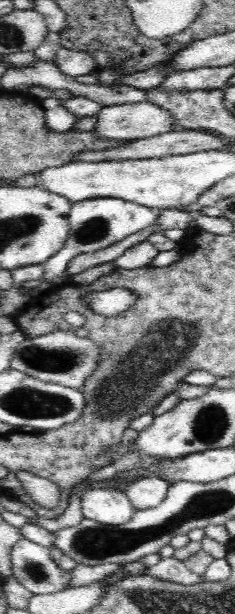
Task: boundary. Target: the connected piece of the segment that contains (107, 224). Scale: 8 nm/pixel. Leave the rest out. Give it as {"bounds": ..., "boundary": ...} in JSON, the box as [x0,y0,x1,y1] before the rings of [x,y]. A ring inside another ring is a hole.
{"bounds":[43,197,160,287],"boundary":[[[96,197],[72,202],[68,213],[69,237],[66,239],[65,245],[43,264],[45,282],[50,283],[52,287],[64,285],[67,283],[64,274],[67,272],[69,263],[77,255],[105,249],[141,229],[151,227],[158,220],[160,211],[159,208],[143,207],[143,205],[116,197]]]}

